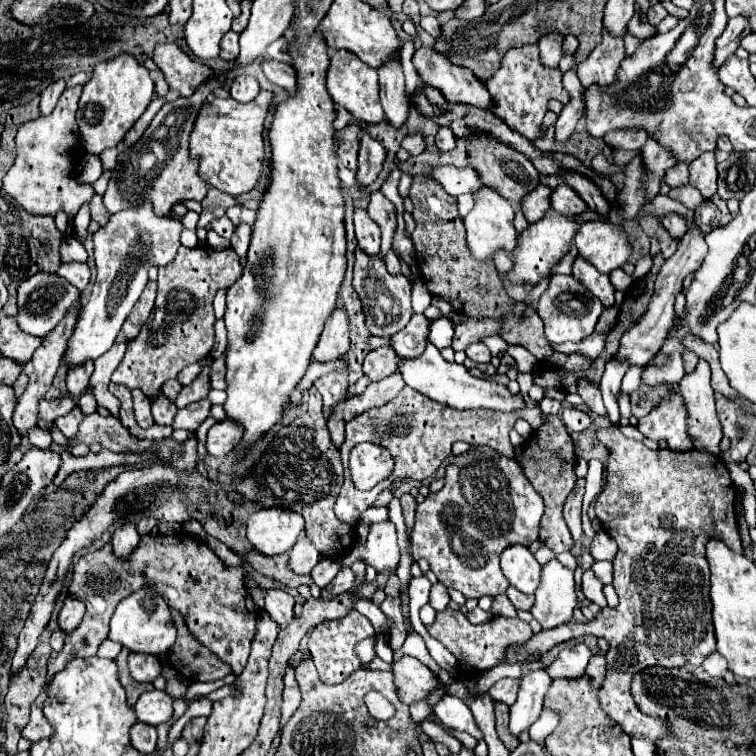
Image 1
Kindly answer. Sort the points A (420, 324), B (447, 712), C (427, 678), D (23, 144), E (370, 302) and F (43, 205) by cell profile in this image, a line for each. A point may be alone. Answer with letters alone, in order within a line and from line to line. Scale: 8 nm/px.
A
B
C
D F
E

